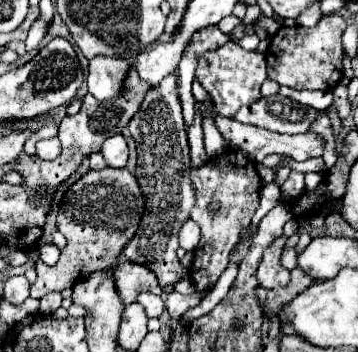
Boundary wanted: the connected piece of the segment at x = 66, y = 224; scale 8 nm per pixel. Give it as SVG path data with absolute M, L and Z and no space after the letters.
M111 167L89 171L67 191L63 199L57 215L57 229L65 235L67 247L61 251L61 259L55 267L37 261L37 281L31 285L31 297L41 299L49 291L63 291L93 271L117 265L123 247L137 233L141 215L143 193L133 173Z

